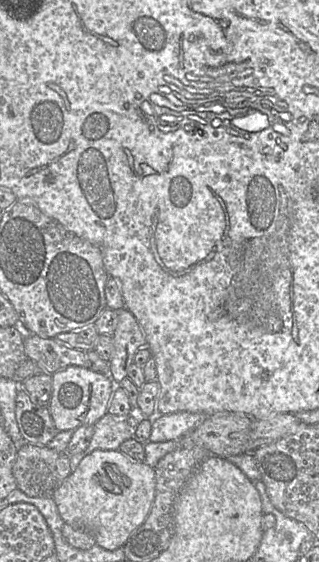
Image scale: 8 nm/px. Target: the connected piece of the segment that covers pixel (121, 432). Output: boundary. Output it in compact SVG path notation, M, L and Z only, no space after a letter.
M106 413L94 425L94 434L87 449L79 454L68 455L71 471L94 450L120 450L121 443L134 438L135 428L128 424L128 416Z

